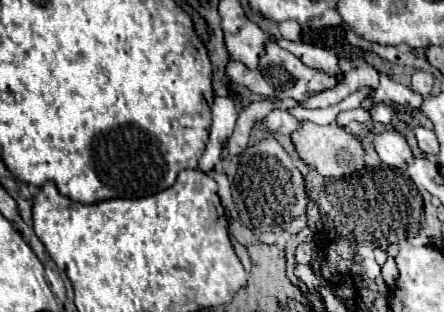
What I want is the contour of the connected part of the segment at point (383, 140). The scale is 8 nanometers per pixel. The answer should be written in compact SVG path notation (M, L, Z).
M378 131L372 137L374 149L380 159L390 167L408 167L414 161L414 155L406 143L406 139L394 131Z

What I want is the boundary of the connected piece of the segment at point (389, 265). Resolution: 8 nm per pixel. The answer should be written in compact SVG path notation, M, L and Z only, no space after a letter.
M388 257L386 265L382 267L382 277L384 277L384 281L386 281L388 287L392 287L392 285L396 283L396 279L398 279L398 269L396 269L396 263L394 263L392 257Z

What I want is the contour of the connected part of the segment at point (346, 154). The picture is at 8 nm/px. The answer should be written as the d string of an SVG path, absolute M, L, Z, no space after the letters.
M304 121L300 131L294 131L292 133L292 141L294 141L294 147L300 155L300 159L312 167L316 167L316 171L324 177L344 177L344 175L350 175L354 171L360 171L366 167L366 161L364 161L364 147L362 143L346 133L342 127L338 125L316 125L316 123L310 123L310 121Z

